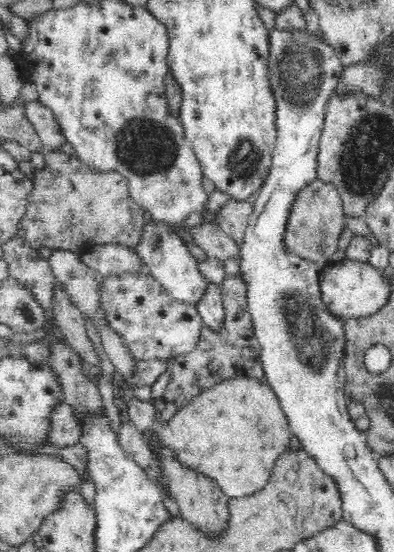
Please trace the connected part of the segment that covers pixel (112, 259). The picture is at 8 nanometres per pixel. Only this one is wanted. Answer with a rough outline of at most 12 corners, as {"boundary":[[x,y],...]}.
{"boundary":[[91,244],[79,257],[99,278],[137,271],[139,257],[117,244]]}

